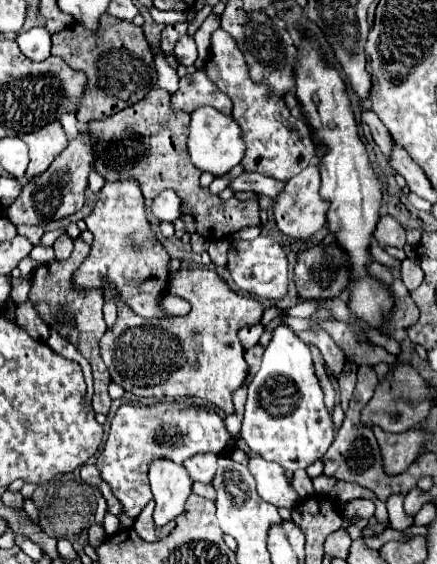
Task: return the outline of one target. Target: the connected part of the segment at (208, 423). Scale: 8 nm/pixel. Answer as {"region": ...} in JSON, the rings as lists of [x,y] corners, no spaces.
{"region":[[[159,403],[155,407],[121,405],[111,421],[109,437],[103,453],[97,459],[101,479],[107,481],[123,503],[123,513],[135,519],[141,509],[153,499],[147,479],[147,465],[151,457],[167,457],[175,463],[183,463],[195,453],[223,453],[231,443],[223,419],[207,405],[183,405],[183,403]]]}

